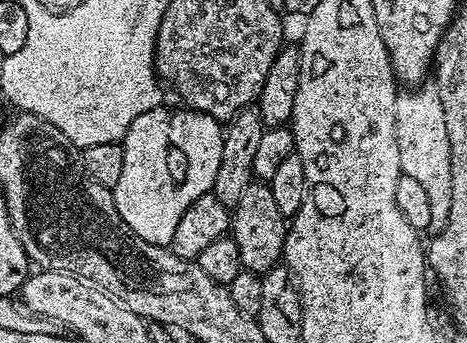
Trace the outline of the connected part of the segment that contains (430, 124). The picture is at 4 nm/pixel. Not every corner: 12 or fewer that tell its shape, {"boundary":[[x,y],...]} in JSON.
{"boundary":[[397,93],[400,173],[426,191],[430,226],[451,207],[442,102]]}

